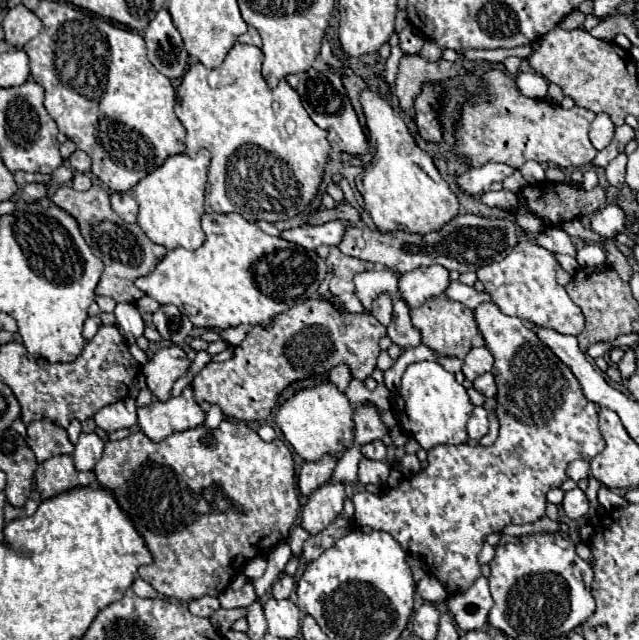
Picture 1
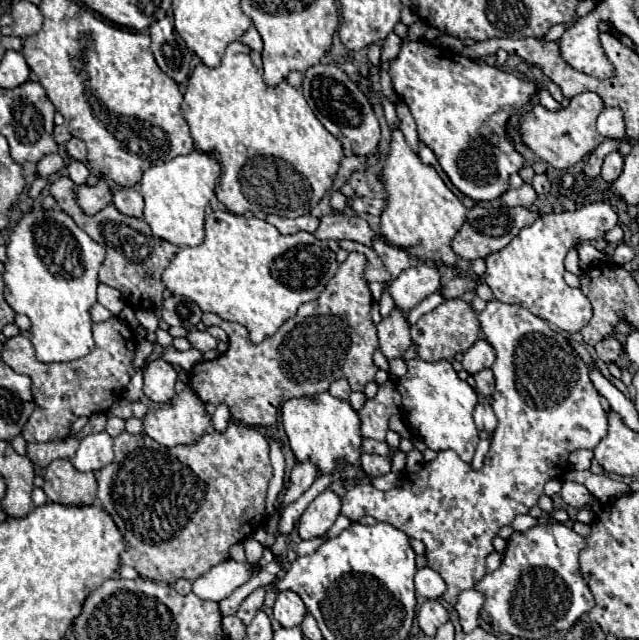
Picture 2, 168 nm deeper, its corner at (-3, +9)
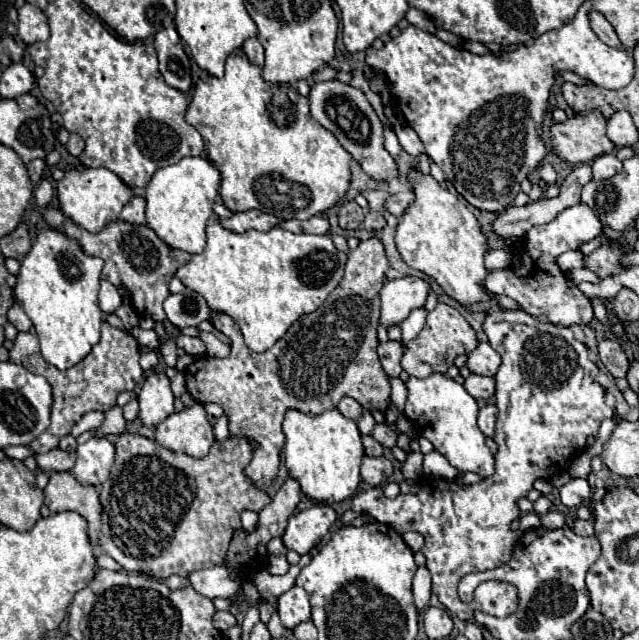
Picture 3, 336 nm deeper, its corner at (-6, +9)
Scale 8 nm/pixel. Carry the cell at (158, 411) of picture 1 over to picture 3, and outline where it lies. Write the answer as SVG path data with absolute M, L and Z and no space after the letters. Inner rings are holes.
M192 405L182 413L172 413L156 427L156 443L194 459L208 455L214 443L214 433L204 407Z

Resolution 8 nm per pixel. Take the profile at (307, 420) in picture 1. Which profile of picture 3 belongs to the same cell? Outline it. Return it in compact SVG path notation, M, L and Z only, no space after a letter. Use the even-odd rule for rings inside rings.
M288 409L282 421L282 433L286 437L286 467L290 471L290 477L298 481L302 495L318 503L338 503L358 491L364 447L362 435L352 419L346 419L336 409L324 411L316 417Z

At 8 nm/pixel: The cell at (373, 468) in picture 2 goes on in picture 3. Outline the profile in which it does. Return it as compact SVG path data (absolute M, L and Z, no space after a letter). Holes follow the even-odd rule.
M382 455L382 457L364 457L362 467L360 467L362 479L372 485L372 487L382 487L390 481L392 477L392 463Z

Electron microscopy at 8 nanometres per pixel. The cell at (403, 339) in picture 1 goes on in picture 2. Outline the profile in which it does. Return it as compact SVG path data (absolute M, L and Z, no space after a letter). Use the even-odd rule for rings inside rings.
M395 307L393 313L377 325L377 331L379 331L379 347L387 359L401 357L405 349L411 345L407 313L403 313L399 307Z

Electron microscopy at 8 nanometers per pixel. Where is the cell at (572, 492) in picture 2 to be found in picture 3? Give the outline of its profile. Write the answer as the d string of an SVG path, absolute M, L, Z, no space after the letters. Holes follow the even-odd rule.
M570 479L564 487L560 487L560 501L566 507L580 507L590 499L590 485L586 479Z

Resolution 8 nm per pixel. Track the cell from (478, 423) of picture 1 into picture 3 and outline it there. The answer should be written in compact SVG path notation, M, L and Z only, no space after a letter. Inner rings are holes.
M484 405L484 407L480 409L480 415L478 415L478 427L480 427L480 431L482 431L486 437L494 437L496 415L498 415L498 409L496 409L494 405Z

